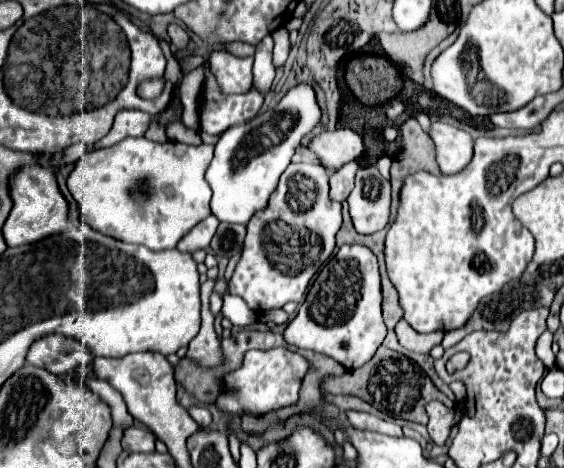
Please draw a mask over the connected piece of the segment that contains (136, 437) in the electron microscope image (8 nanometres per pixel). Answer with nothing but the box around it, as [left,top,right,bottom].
[122,426,156,452]

